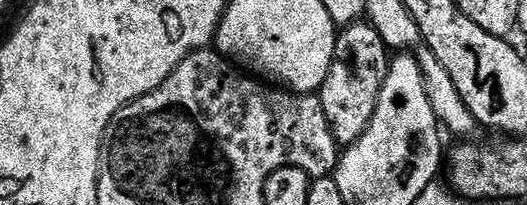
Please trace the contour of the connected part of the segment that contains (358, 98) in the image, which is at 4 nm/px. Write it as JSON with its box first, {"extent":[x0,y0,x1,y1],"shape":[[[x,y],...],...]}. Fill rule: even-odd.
{"extent":[319,21,391,145],"shape":[[[354,21],[338,34],[333,63],[319,92],[329,127],[341,145],[353,143],[367,129],[391,62],[391,51],[385,46],[384,34],[374,24],[373,28],[365,22]]]}

